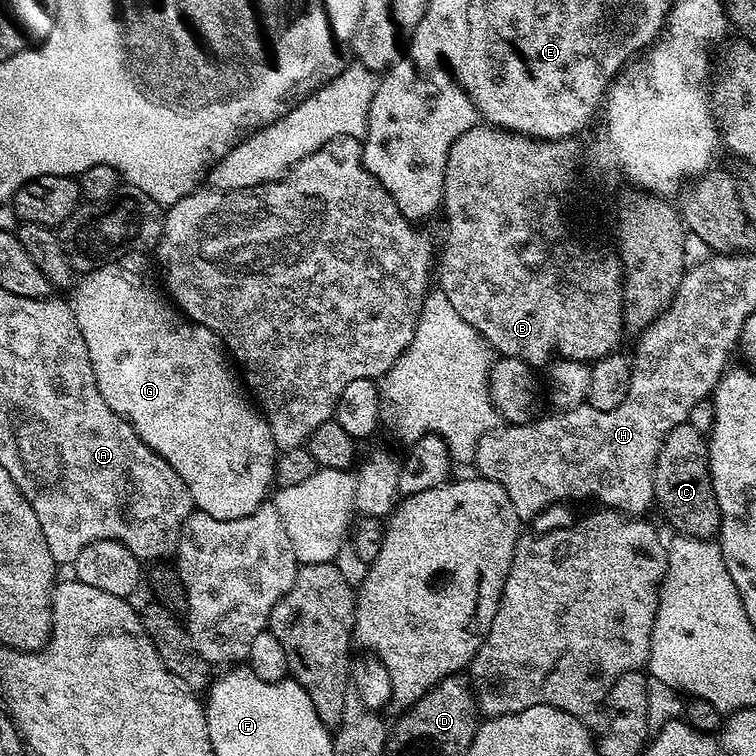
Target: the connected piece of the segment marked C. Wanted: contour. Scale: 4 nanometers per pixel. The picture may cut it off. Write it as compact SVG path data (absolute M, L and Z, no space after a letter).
M679 424L666 434L662 450L658 450L656 472L652 475L652 495L655 503L660 504L664 516L684 536L693 536L696 542L711 540L720 531L720 507L714 498L714 486L708 469L708 440L705 433L699 432L691 424Z

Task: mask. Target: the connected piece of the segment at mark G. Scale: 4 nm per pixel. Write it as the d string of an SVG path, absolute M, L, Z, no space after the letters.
M129 254L106 262L95 268L93 272L83 273L75 281L74 291L71 293L73 296L70 297L72 313L78 322L78 330L82 330L82 338L86 342L86 350L90 354L90 366L94 366L94 378L98 382L98 390L102 394L102 398L106 398L106 406L110 406L110 410L114 410L114 414L118 414L123 420L130 422L130 426L136 431L138 438L142 442L146 442L146 446L150 446L150 450L154 450L159 456L166 458L166 462L170 462L170 466L174 466L178 478L182 478L182 482L186 482L192 503L199 511L210 514L219 520L246 518L250 514L254 514L254 510L258 510L261 504L269 499L274 488L278 449L270 434L268 420L254 403L253 397L246 391L241 377L240 380L236 377L237 369L220 337L206 326L195 324L176 307L175 303L166 295L165 289L158 283L154 272L154 277L152 277L152 272L148 269L148 260L149 257L144 254Z

